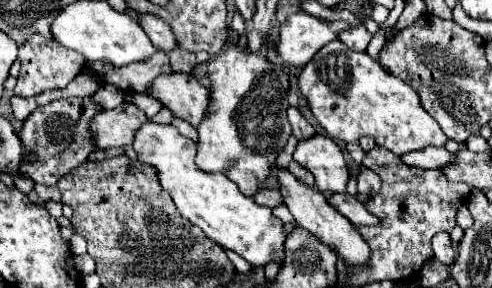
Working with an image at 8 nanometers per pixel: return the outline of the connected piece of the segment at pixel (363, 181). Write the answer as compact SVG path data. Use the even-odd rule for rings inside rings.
M360 167L360 173L358 173L358 195L376 195L380 191L380 177L366 169L366 167Z

